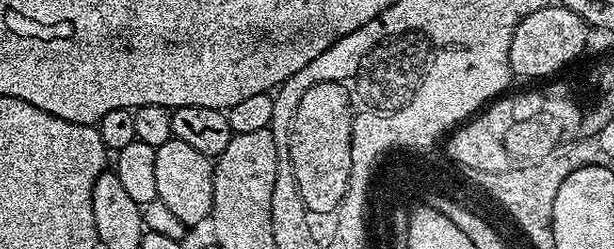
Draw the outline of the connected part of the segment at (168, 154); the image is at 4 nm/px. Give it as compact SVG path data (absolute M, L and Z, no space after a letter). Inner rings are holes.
M173 138L166 144L156 147L154 160L155 183L158 184L156 196L170 208L185 228L192 228L199 222L209 221L214 204L214 172L213 159L202 156L202 152L190 148L182 140Z

